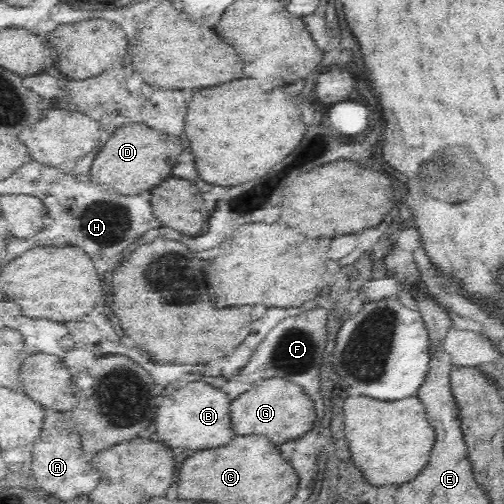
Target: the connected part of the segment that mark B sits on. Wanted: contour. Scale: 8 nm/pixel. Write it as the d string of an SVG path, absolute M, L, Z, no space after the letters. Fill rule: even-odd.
M190 382L174 392L170 392L158 408L156 424L158 436L166 446L172 448L192 448L206 450L228 444L236 434L232 430L230 418L230 398L223 390L216 390L206 382Z

